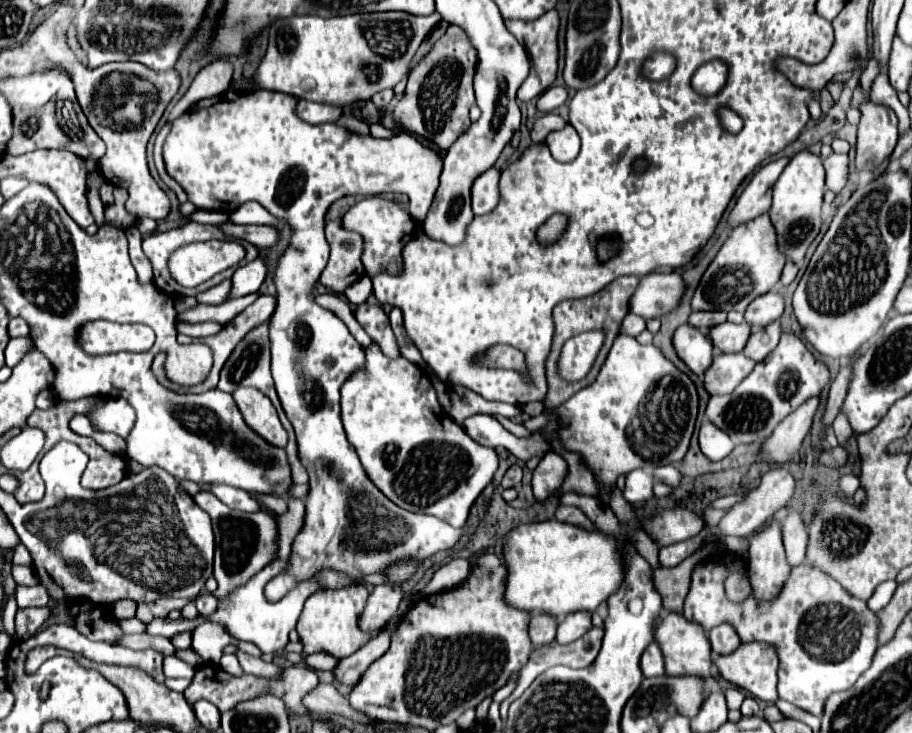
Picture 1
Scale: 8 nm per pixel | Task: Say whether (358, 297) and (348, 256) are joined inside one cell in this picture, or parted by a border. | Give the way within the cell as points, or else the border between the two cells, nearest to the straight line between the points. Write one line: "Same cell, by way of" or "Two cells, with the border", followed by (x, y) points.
Two cells, with the border (344, 294), (344, 291), (348, 287), (350, 287), (350, 285), (353, 285), (354, 283), (361, 281), (366, 275)

